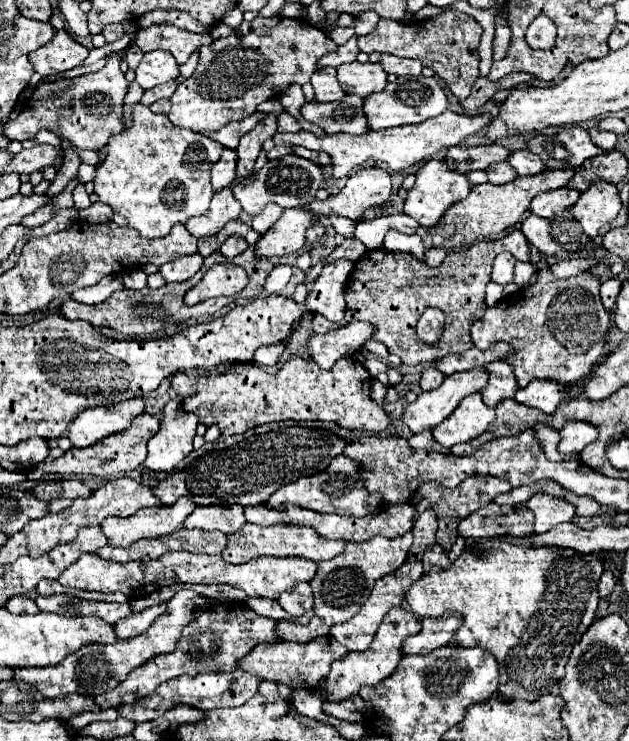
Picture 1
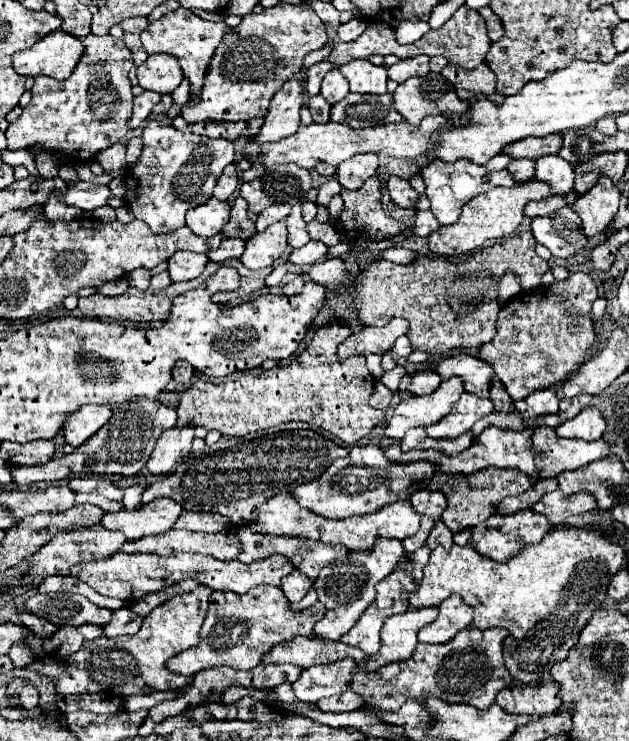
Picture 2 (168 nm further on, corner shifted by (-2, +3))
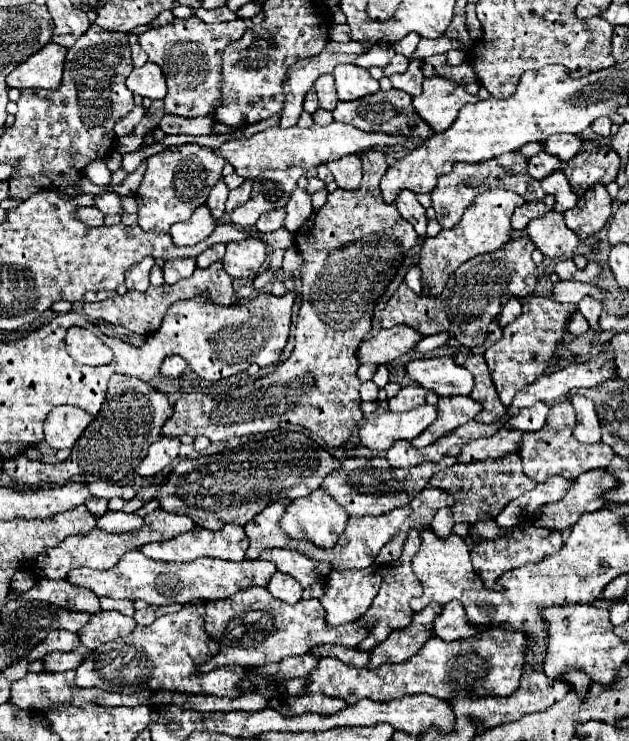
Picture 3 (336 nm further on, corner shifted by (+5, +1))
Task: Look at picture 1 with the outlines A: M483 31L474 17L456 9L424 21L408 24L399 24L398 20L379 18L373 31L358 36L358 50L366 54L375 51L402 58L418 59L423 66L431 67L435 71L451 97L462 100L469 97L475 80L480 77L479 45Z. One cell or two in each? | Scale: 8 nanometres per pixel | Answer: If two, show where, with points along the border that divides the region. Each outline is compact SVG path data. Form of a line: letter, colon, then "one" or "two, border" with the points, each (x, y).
A: one

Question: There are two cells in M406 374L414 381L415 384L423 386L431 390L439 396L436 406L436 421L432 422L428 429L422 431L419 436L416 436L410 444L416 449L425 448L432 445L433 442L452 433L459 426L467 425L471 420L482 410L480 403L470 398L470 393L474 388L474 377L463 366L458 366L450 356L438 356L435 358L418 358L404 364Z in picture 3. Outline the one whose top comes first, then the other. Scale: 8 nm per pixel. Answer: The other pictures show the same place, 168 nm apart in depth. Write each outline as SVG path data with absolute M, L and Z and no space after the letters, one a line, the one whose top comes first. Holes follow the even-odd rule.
M450 356L418 358L404 364L406 374L415 384L439 397L468 396L474 388L474 377Z
M468 396L439 397L436 406L436 421L416 436L410 444L416 449L425 448L433 442L452 433L459 426L467 425L482 410L480 403Z

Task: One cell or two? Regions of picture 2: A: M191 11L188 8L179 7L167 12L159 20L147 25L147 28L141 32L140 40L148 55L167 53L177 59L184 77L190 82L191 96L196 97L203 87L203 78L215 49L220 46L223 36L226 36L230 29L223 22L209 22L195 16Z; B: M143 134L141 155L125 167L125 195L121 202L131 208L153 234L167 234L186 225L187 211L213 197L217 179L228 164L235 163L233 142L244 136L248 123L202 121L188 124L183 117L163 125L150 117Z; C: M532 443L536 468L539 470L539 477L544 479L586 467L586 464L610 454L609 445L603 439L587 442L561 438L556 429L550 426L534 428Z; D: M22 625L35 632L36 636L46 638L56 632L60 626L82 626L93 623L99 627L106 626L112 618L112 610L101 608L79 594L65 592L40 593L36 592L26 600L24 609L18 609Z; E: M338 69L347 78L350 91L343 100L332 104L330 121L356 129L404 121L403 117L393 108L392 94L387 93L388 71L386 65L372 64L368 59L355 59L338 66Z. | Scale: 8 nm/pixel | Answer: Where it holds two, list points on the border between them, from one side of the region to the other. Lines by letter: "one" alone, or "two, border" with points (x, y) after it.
A: one
B: two, border (171, 123), (179, 130), (190, 130), (215, 138), (222, 137), (232, 142)
C: one
D: two, border (24, 609), (26, 608), (40, 617), (48, 619), (57, 626)
E: two, border (350, 91), (368, 92), (386, 93)

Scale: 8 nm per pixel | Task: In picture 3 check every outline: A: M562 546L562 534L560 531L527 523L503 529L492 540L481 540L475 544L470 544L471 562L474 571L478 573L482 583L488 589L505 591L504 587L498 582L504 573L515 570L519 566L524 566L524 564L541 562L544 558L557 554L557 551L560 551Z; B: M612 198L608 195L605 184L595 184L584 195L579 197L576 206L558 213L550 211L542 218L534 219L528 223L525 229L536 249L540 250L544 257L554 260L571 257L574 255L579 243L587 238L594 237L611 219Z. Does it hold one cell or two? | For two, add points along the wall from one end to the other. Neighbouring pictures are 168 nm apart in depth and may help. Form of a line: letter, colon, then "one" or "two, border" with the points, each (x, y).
A: one
B: two, border (563, 213), (563, 222), (580, 241)

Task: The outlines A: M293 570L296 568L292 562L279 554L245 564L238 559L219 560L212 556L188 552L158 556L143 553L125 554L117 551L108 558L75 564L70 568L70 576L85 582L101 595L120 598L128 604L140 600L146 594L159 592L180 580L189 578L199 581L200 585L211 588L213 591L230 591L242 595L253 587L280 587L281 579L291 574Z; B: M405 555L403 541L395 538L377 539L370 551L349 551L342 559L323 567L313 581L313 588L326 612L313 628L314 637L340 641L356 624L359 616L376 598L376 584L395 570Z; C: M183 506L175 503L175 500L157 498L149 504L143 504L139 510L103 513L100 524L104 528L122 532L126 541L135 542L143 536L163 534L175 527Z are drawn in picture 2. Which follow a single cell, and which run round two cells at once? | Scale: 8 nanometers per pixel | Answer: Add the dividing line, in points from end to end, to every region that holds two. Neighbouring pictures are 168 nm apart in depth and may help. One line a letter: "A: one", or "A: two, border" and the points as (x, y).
A: one
B: one
C: one

